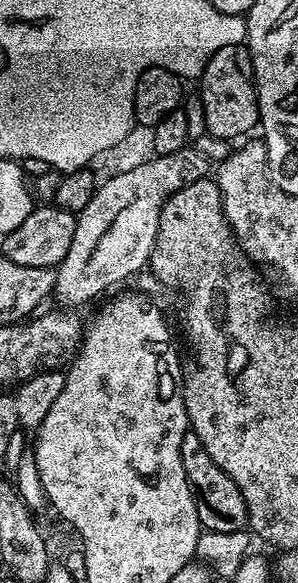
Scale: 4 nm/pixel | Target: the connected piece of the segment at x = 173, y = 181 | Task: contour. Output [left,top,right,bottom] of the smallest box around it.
[53,146,212,309]

